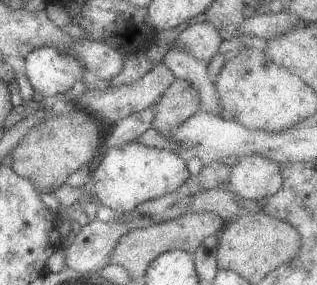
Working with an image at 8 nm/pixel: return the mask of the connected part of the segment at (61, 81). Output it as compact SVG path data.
M44 47L34 49L26 58L25 72L28 81L34 91L38 91L43 97L53 97L68 93L69 89L75 87L77 81L83 79L83 70L86 68L77 56L71 56L70 52L61 52L56 47Z

